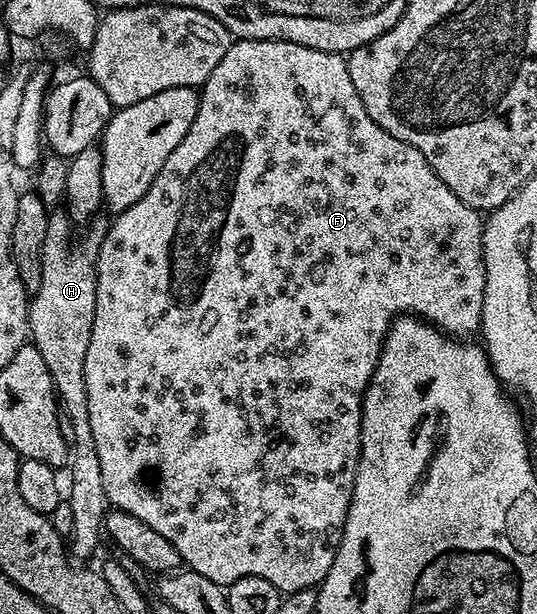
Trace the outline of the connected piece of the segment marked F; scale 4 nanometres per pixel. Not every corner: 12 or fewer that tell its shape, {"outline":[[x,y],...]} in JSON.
{"outline":[[236,39],[96,258],[109,504],[319,588],[484,225]]}

